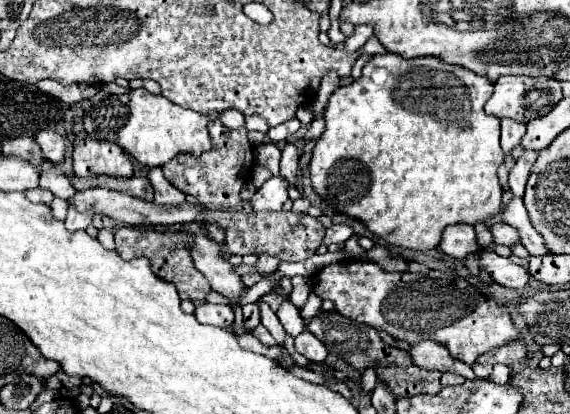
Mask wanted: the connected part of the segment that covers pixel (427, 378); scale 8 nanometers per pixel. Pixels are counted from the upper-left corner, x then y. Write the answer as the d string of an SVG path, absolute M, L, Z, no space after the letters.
M320 310L306 326L318 340L322 340L326 344L330 354L342 356L342 360L346 360L352 368L358 368L360 372L364 368L376 368L378 380L386 382L396 398L414 396L414 394L436 394L442 388L440 386L440 372L436 372L436 370L428 372L428 370L416 368L406 352L392 348L392 346L386 346L372 326L354 322L354 320L338 314L336 310L332 310L332 312Z

